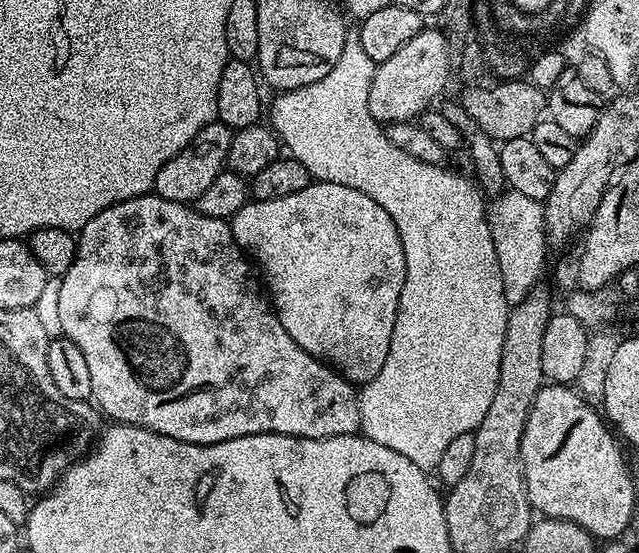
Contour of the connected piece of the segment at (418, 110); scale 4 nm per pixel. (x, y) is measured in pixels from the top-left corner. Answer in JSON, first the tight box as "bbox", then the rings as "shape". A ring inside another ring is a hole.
{"bbox":[363,29,451,125],"shape":[[[423,29],[415,37],[411,37],[411,41],[407,41],[407,45],[399,49],[399,53],[376,64],[371,89],[363,95],[371,109],[371,117],[375,117],[382,125],[416,120],[438,102],[437,94],[451,78],[448,63],[449,44],[440,30]]]}

